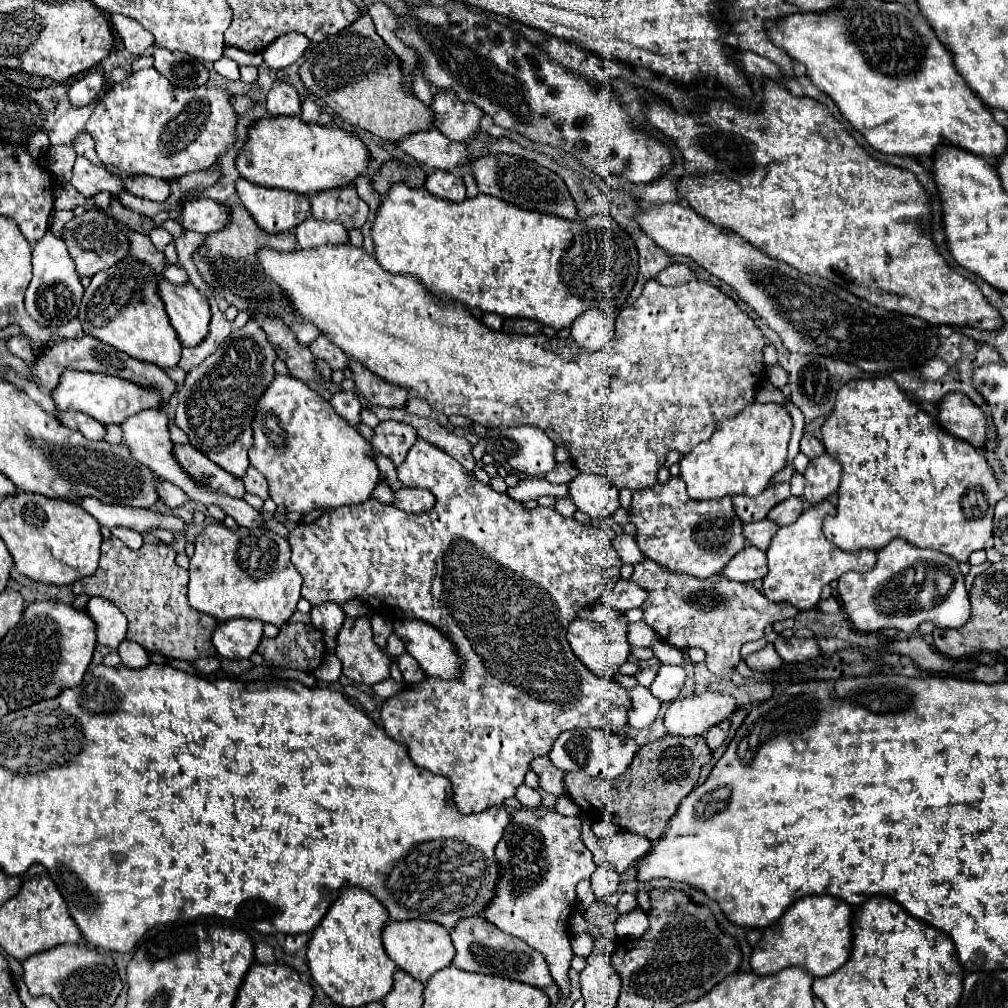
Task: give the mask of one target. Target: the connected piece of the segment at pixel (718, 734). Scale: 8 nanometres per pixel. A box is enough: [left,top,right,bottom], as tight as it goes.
[705,721,729,751]

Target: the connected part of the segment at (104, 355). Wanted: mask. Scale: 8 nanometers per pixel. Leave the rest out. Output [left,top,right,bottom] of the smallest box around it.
[27,335,177,399]

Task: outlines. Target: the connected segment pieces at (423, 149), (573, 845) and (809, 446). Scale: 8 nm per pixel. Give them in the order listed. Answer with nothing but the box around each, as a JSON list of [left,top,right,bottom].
[[393,129,471,171],[485,807,595,999],[801,433,825,459]]

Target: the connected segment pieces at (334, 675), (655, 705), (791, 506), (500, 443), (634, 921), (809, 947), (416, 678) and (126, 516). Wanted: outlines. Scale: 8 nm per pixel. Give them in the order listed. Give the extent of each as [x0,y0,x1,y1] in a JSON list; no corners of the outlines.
[[313,655,341,683],[627,685,661,729],[767,495,803,527],[483,425,557,477],[617,909,649,939],[751,895,853,977],[396,653,425,683],[79,497,187,535]]

